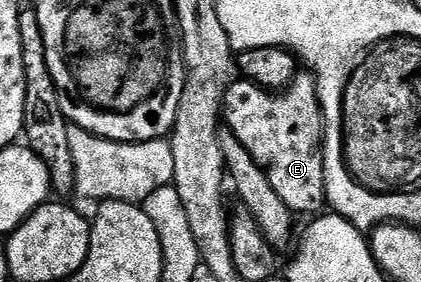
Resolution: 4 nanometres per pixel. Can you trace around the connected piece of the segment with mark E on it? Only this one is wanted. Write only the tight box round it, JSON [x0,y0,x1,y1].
[224,75,327,217]

